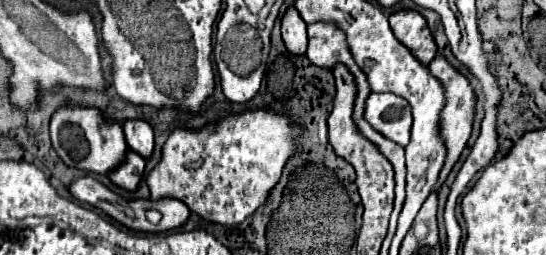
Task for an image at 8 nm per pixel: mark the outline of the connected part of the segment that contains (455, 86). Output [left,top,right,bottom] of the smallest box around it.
[428,53,476,191]

